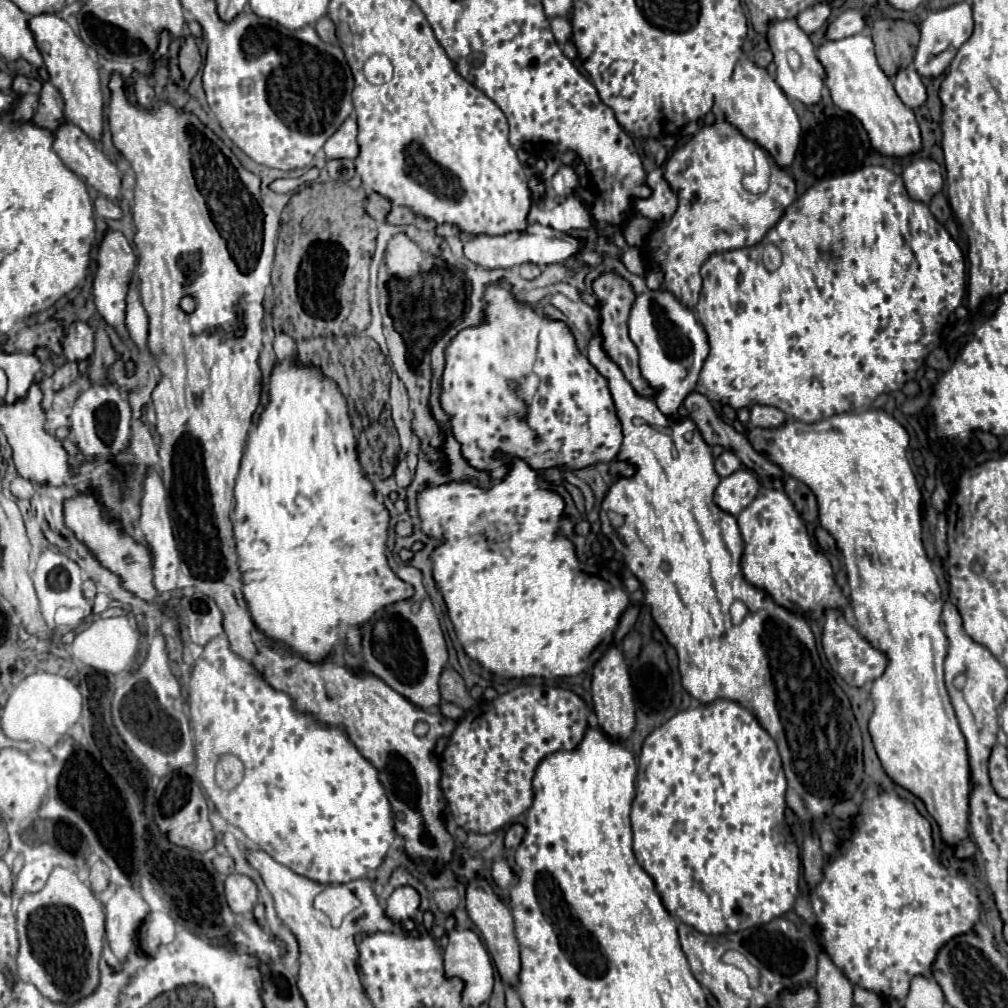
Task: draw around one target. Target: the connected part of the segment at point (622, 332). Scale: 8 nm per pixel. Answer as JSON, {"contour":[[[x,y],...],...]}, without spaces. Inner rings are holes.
{"contour":[[[601,275],[595,283],[593,283],[593,291],[601,301],[601,335],[603,335],[603,347],[609,353],[609,357],[621,367],[621,371],[625,373],[625,377],[629,379],[629,383],[633,385],[633,389],[641,395],[651,395],[651,387],[647,387],[647,381],[641,377],[639,367],[637,367],[637,349],[631,343],[629,335],[627,335],[627,315],[631,309],[631,303],[635,299],[635,293],[631,289],[631,285],[617,277],[617,275]]]}

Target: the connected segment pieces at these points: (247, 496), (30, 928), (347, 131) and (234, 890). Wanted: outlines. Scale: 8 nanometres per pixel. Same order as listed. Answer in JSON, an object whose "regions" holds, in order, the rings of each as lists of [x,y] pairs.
{"regions":[[[[293,361],[279,363],[269,381],[269,407],[261,413],[257,427],[249,433],[247,447],[243,453],[241,469],[237,475],[235,485],[235,511],[233,511],[233,531],[237,541],[237,555],[239,555],[239,567],[243,571],[243,595],[251,607],[251,617],[255,619],[255,625],[259,631],[267,631],[271,639],[283,639],[283,643],[291,643],[299,655],[307,655],[307,659],[325,659],[331,651],[335,651],[341,645],[339,633],[345,631],[343,645],[347,645],[353,653],[361,651],[361,639],[359,639],[359,627],[367,623],[367,619],[373,617],[373,613],[379,607],[385,607],[387,603],[395,603],[401,599],[407,599],[413,595],[411,585],[403,583],[393,569],[387,565],[385,557],[385,541],[387,541],[387,527],[389,527],[389,513],[385,505],[377,499],[377,493],[373,485],[361,475],[361,467],[355,453],[355,429],[351,425],[351,419],[347,415],[345,399],[339,395],[339,389],[335,383],[325,379],[319,371],[309,367],[297,367]]],[[[55,867],[45,887],[39,893],[23,895],[17,907],[17,933],[19,933],[19,953],[17,971],[19,979],[33,983],[41,995],[55,1003],[77,1003],[83,999],[85,991],[93,985],[91,975],[99,973],[99,959],[105,945],[105,911],[103,903],[93,895],[91,887],[85,885],[73,871]]],[[[351,115],[343,127],[325,143],[323,147],[327,159],[357,159],[359,143],[357,143],[357,121]]],[[[231,873],[225,881],[225,895],[231,911],[235,915],[245,915],[253,911],[253,905],[257,901],[257,885],[247,875]]]]}

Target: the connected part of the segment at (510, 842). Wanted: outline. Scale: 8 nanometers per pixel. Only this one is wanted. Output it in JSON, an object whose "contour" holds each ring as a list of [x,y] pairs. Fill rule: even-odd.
{"contour":[[[521,823],[511,825],[511,827],[507,829],[507,833],[505,833],[505,849],[507,849],[507,851],[509,851],[509,849],[515,849],[515,847],[521,843],[523,833],[525,833],[525,827],[523,827]]]}

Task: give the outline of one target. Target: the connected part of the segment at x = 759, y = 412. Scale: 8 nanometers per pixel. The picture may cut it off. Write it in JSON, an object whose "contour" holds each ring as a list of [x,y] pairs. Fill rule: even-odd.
{"contour":[[[753,405],[749,409],[751,413],[751,425],[755,427],[779,427],[787,415],[783,411],[779,411],[777,407],[769,407],[769,405]]]}

